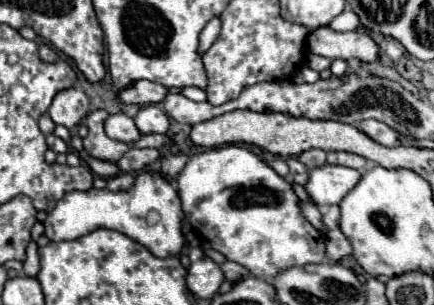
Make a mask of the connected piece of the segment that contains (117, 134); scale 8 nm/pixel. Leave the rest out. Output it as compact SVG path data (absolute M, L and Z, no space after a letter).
M125 113L109 115L105 119L105 133L107 133L107 137L111 137L115 141L123 141L123 143L133 143L135 139L141 137L133 119L127 117Z

